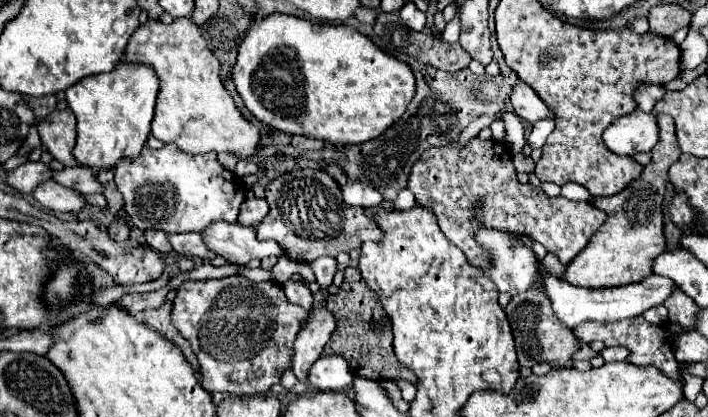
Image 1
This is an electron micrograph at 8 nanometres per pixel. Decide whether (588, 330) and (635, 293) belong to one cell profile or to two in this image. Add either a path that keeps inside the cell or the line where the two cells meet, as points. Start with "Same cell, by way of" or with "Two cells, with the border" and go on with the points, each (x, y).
Two cells, with the border (571, 328), (576, 327), (583, 321), (608, 323), (642, 316)

